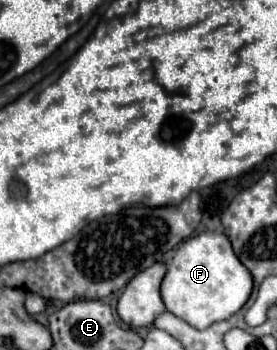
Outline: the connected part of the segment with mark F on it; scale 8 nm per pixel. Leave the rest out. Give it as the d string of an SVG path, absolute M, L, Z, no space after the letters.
M204 231L186 239L178 247L160 289L164 305L170 313L184 319L196 329L204 329L210 323L224 321L238 313L248 301L252 285L252 275L240 263L238 255L230 245L230 239L224 233Z

